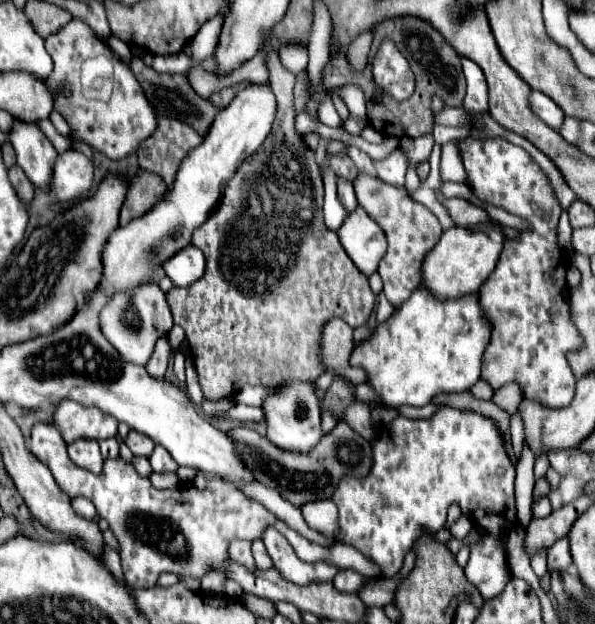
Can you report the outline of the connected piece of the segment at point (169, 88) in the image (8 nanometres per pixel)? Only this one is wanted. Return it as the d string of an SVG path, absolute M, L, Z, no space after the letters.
M132 59L130 69L134 71L138 83L144 89L144 95L150 103L154 103L154 107L158 107L164 115L174 117L184 121L186 125L190 125L194 131L198 131L202 137L208 133L214 117L220 113L220 107L214 107L208 99L202 99L200 95L196 95L196 91L190 87L188 79L184 75L164 75L164 73L156 73L152 67L144 65L142 59Z

